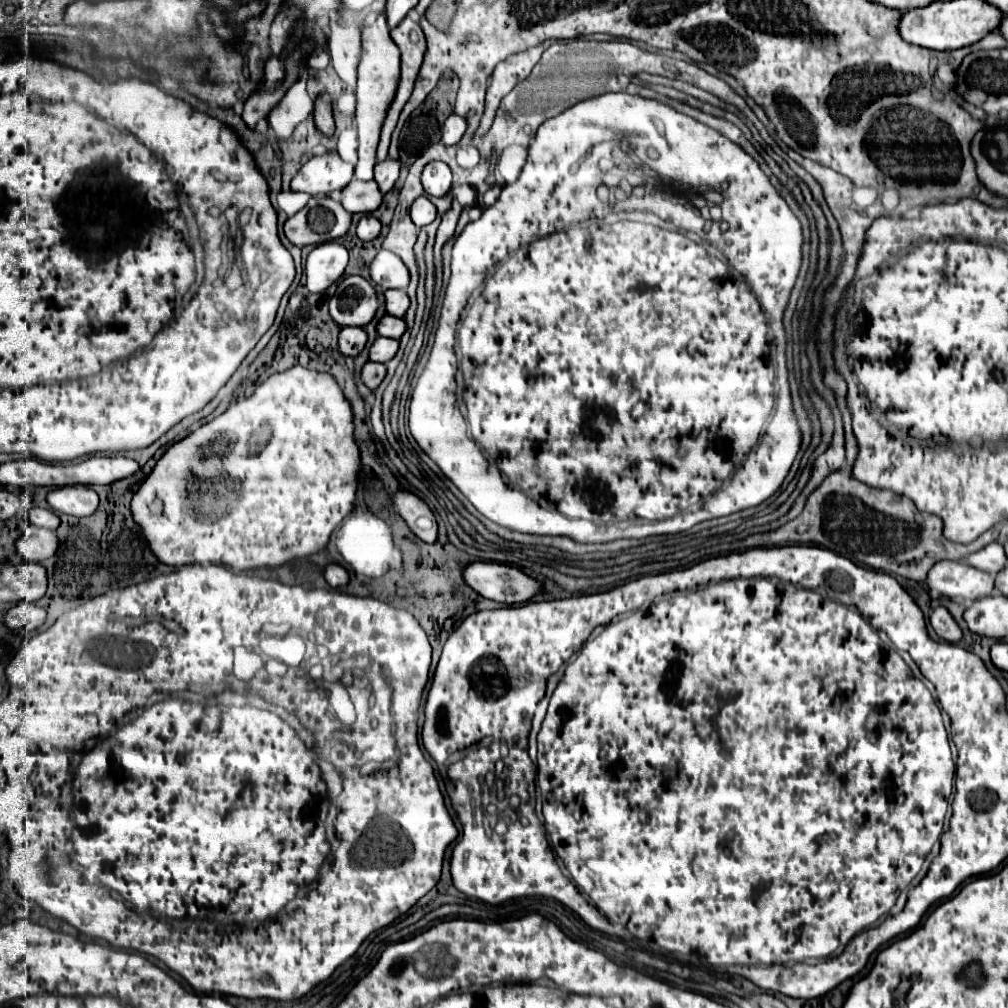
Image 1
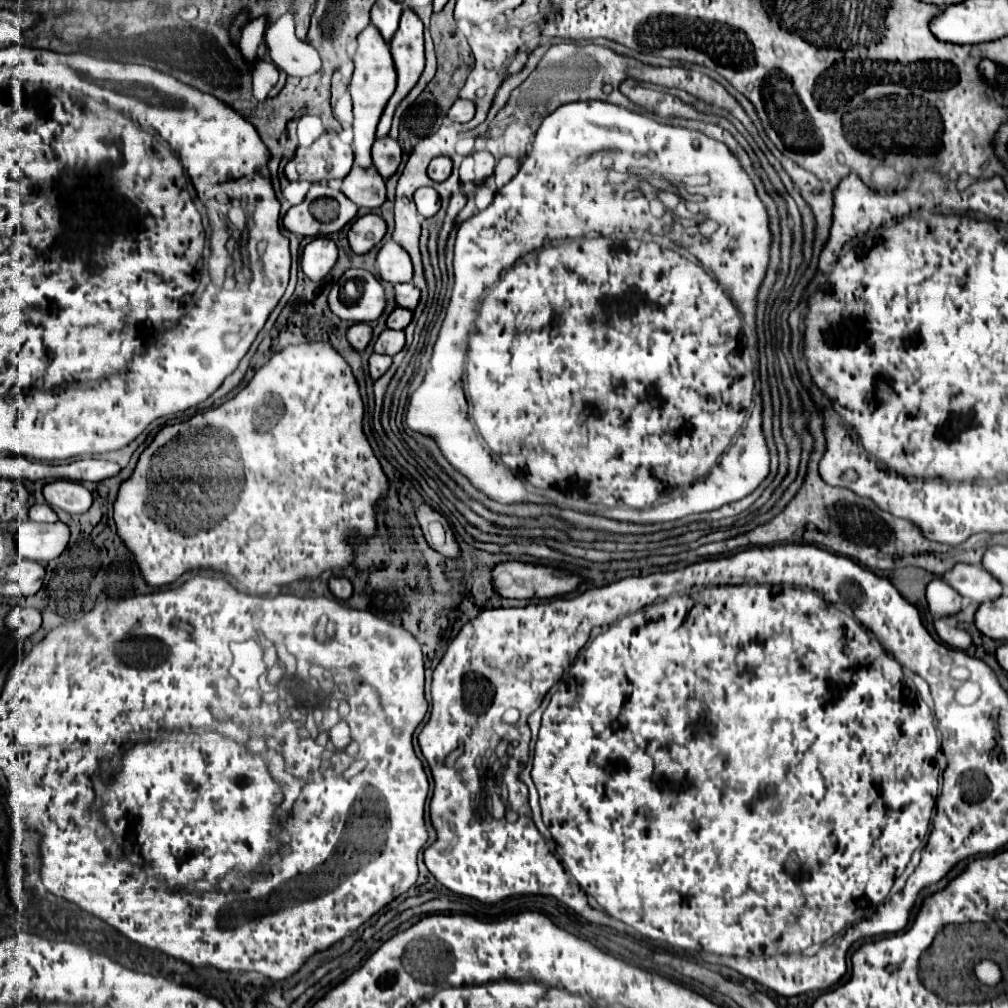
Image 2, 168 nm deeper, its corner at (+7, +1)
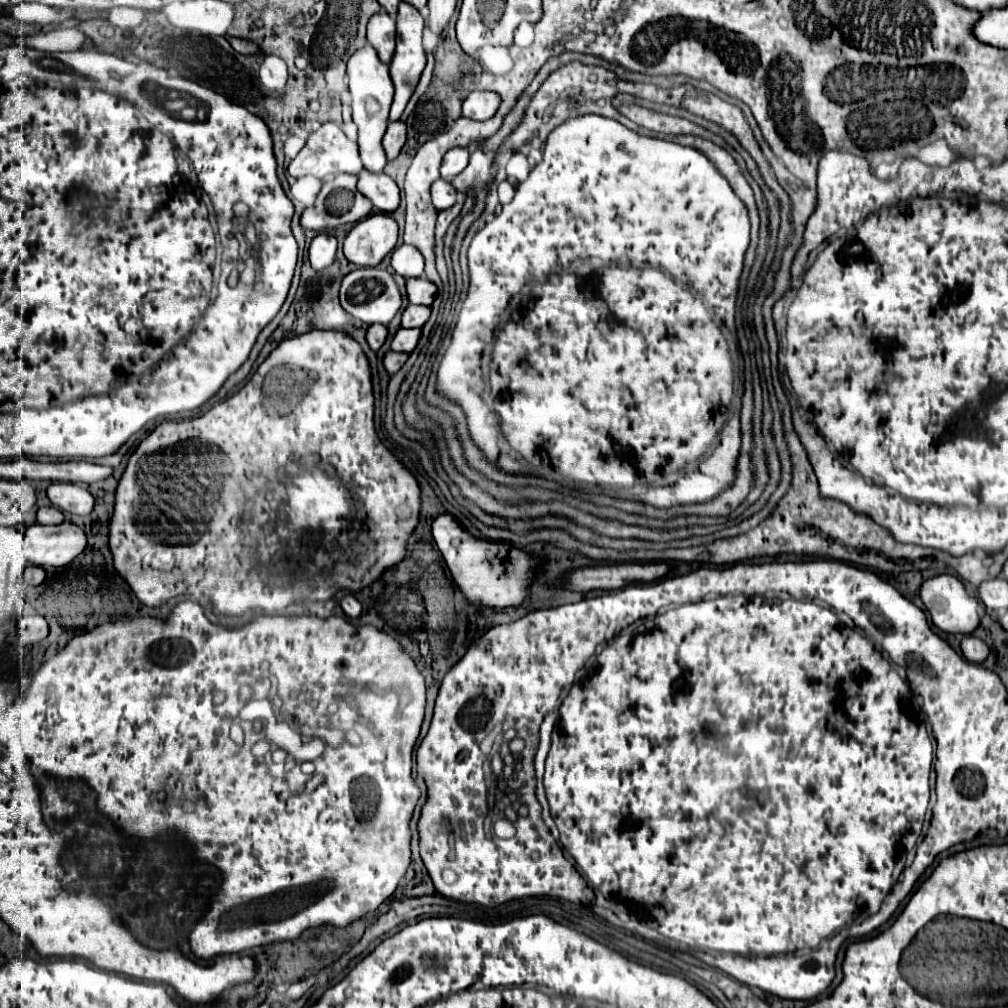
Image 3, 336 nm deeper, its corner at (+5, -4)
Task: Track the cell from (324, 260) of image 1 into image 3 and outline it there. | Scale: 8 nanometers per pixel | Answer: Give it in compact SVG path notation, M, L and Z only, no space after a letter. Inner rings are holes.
M320 233L312 239L310 249L308 249L308 259L314 271L322 271L330 267L336 259L336 237Z

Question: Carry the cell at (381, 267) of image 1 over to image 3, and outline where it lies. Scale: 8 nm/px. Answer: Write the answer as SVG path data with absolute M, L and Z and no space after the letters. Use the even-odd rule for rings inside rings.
M402 243L400 247L396 247L392 251L390 265L404 279L420 277L422 271L424 271L424 259L422 259L420 251L416 247L412 247L412 245L406 245L406 243Z

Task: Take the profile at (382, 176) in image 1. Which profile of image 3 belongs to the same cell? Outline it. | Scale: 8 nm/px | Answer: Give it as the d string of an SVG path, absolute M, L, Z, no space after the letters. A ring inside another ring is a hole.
M402 121L390 123L386 129L386 135L382 139L382 147L384 147L388 161L394 161L400 155L404 141L406 141L406 125Z

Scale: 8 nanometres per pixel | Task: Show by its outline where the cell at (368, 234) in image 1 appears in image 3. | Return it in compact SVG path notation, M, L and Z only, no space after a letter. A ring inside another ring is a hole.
M372 213L358 221L344 239L344 255L360 267L376 267L396 245L398 225L386 213Z

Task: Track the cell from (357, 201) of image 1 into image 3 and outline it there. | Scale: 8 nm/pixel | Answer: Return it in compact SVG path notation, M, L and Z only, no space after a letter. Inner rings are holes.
M362 169L358 175L358 193L366 195L374 209L384 213L392 213L400 203L398 185L386 173L370 173Z

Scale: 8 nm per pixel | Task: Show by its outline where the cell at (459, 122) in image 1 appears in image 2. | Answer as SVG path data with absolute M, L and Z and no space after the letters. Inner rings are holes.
M458 98L448 112L448 118L454 122L468 122L476 114L476 104L472 100Z

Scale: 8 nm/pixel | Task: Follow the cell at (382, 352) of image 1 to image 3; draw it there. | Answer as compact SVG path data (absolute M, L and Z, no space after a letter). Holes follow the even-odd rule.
M398 329L390 343L390 349L398 353L412 353L412 349L418 343L418 337L420 337L420 329Z

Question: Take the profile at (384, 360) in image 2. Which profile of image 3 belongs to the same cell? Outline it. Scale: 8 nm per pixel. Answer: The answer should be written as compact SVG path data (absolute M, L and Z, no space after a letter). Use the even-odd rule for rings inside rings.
M388 351L386 353L386 357L384 357L384 369L386 369L386 373L388 375L394 375L402 365L404 365L404 361L408 359L408 355L406 353L396 353L396 351Z

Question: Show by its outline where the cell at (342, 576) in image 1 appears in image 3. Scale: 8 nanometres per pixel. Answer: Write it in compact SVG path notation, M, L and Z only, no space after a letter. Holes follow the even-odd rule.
M346 595L346 597L342 597L340 605L342 605L344 613L346 613L348 617L352 617L352 619L356 619L356 617L360 615L360 611L362 611L362 605L360 605L360 601L358 601L356 597L352 597L352 595Z

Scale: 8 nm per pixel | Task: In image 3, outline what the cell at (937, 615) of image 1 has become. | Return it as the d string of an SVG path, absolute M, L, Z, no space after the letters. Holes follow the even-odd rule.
M964 637L960 647L962 647L964 657L972 663L982 663L986 659L986 655L990 653L986 643L982 643L982 639L976 639L976 637Z

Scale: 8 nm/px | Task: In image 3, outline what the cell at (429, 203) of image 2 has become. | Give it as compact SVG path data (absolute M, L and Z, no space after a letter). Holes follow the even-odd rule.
M444 179L434 181L430 195L432 195L432 205L436 211L444 211L456 203L456 189Z

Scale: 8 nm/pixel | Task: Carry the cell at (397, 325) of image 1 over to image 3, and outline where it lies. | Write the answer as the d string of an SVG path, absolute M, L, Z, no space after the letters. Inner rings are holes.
M408 305L402 313L402 327L422 327L430 317L430 307Z

